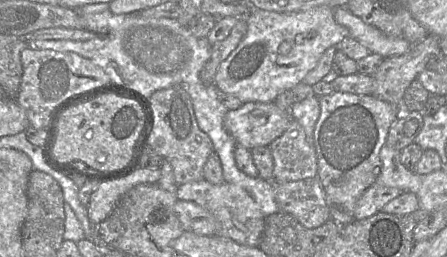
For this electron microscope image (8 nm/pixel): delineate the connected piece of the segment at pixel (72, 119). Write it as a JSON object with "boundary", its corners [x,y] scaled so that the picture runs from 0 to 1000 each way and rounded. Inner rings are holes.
{"boundary":[[[253,362],[141,432],[125,482],[116,615],[130,638],[170,626],[197,646],[197,669],[242,673],[266,661],[289,630],[300,556],[320,486],[322,444],[311,401]]]}

